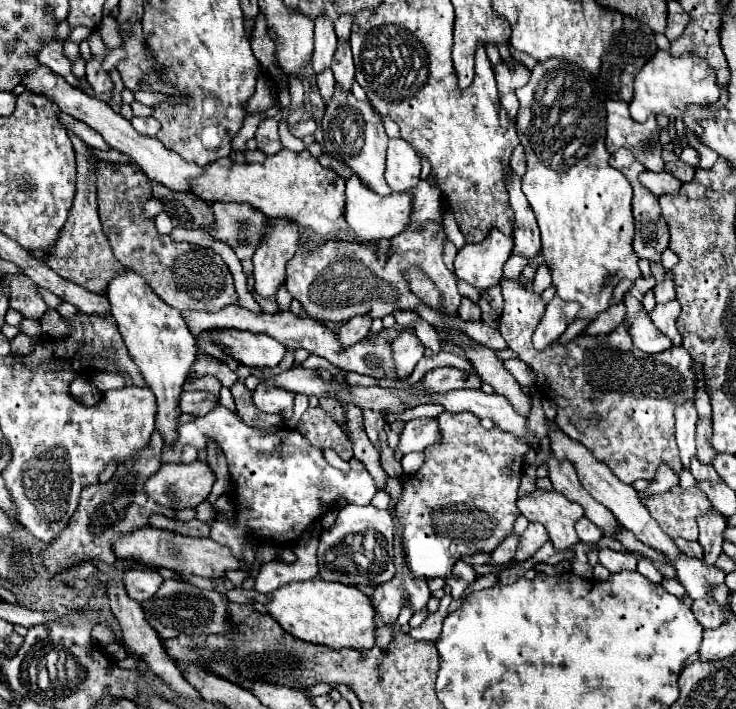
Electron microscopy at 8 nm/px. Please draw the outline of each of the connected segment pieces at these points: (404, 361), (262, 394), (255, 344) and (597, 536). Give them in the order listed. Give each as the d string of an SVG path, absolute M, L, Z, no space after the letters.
M401 332L393 344L393 362L395 362L395 374L397 378L407 378L415 364L423 358L425 346L419 342L419 338L411 332Z
M259 384L253 390L253 402L259 410L269 414L279 414L281 418L289 418L293 412L293 396L283 388L275 388L269 384Z
M219 330L215 332L213 340L227 346L229 352L245 366L259 366L259 368L279 366L289 350L285 344L265 334L253 334L241 330Z
M585 516L575 524L575 530L579 534L579 540L587 542L587 544L597 544L601 540L601 536L603 536L603 532L591 520L587 520Z

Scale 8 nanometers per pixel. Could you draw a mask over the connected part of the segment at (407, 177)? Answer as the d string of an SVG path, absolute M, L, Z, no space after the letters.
M391 138L387 148L385 180L393 192L409 192L421 174L421 158L403 138Z

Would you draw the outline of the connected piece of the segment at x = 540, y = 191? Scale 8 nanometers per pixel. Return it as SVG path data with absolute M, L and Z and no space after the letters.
M553 58L543 64L535 64L529 82L517 90L517 98L521 108L515 126L527 158L527 172L521 182L541 228L545 264L551 270L557 296L565 302L581 304L577 318L593 322L611 306L613 288L621 280L637 280L641 276L637 266L639 258L631 248L633 190L629 180L607 162L611 154L605 148L605 92L597 88L593 76L587 70Z

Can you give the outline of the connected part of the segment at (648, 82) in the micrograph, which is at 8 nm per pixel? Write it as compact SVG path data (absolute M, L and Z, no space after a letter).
M659 50L635 78L635 96L629 104L629 112L637 122L645 122L649 114L665 114L669 118L681 118L689 104L709 106L715 104L717 100L719 100L719 86L713 70L707 66L705 60L701 60L695 54L683 54L675 58Z

